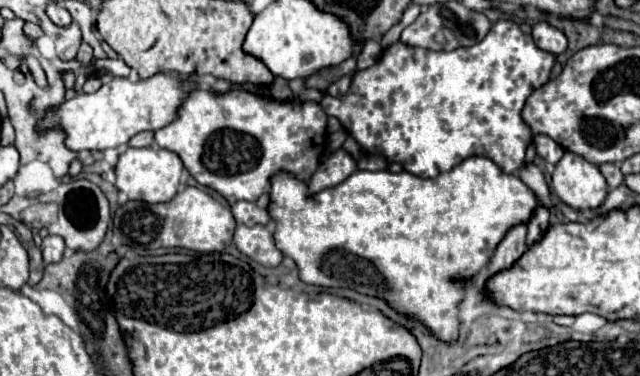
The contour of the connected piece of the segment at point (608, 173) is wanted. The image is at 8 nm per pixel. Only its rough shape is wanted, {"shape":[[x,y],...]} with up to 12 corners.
{"shape":[[614,163],[600,165],[604,179],[612,189],[624,181]]}

